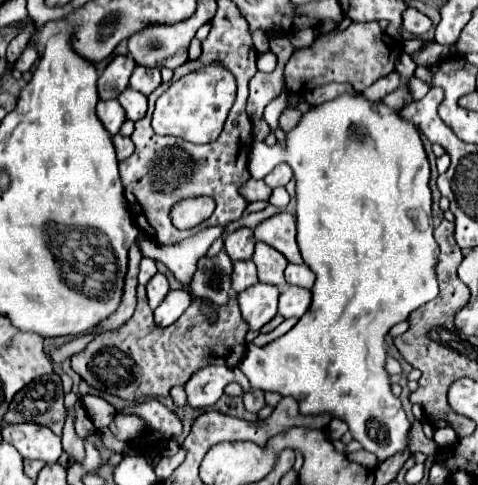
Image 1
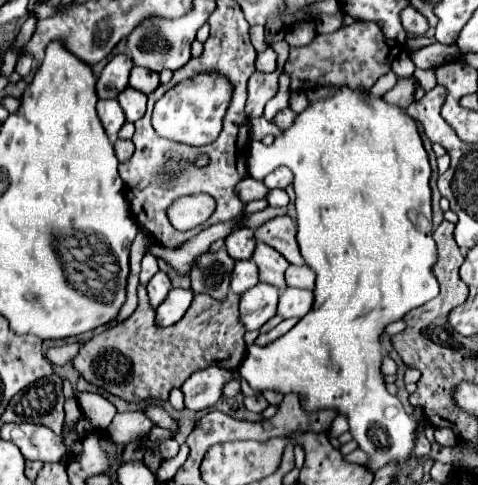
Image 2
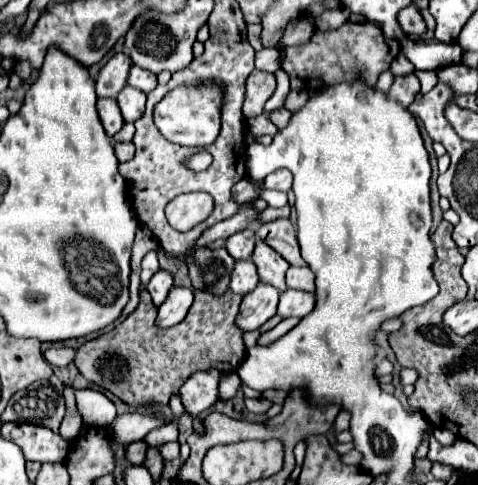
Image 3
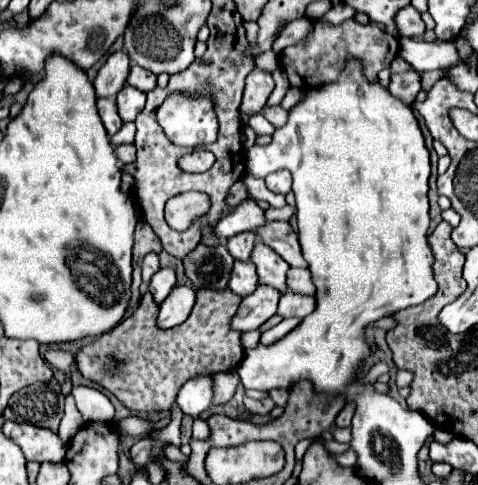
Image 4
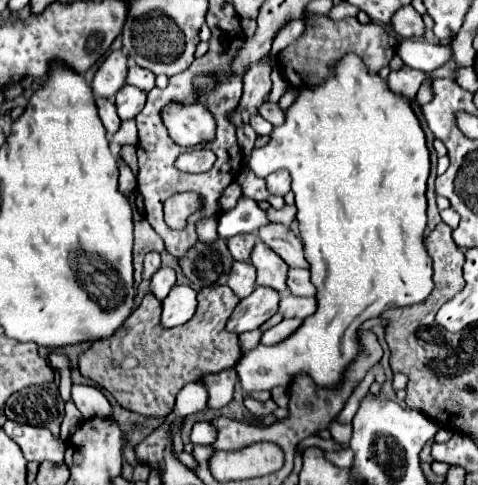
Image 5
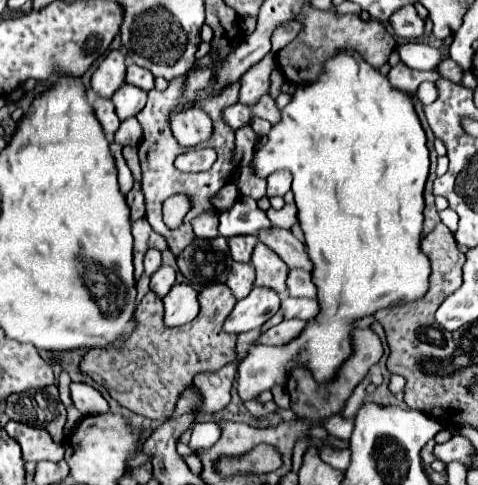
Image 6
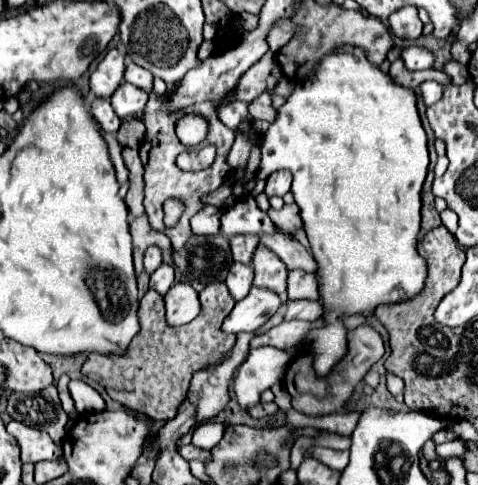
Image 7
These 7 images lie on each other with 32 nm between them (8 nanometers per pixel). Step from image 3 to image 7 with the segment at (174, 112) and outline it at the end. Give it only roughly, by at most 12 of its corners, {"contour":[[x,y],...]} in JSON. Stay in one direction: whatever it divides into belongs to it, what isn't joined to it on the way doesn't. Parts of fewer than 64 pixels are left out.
{"contour":[[198,112],[176,120],[174,130],[184,146],[206,140],[208,120]]}

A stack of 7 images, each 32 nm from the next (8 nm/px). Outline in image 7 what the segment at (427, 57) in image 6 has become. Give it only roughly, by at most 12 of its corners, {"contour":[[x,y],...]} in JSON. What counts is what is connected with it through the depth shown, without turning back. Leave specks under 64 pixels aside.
{"contour":[[408,46],[402,58],[408,70],[428,70],[436,56],[424,46]]}

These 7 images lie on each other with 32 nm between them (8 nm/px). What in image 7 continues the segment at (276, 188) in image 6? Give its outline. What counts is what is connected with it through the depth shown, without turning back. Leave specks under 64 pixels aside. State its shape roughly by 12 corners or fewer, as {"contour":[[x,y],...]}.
{"contour":[[288,170],[270,174],[266,196],[284,196],[290,190]]}

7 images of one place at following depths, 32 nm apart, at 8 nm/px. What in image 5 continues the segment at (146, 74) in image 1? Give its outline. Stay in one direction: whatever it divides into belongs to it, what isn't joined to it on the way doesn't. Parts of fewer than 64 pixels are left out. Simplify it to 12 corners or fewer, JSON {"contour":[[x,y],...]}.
{"contour":[[130,66],[128,84],[150,92],[156,76],[144,68]]}

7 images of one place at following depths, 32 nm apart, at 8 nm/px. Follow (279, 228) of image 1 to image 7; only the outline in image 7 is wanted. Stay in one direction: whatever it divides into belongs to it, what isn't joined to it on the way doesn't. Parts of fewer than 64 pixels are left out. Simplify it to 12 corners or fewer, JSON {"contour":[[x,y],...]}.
{"contour":[[284,232],[260,234],[288,266],[316,270],[310,252]]}

